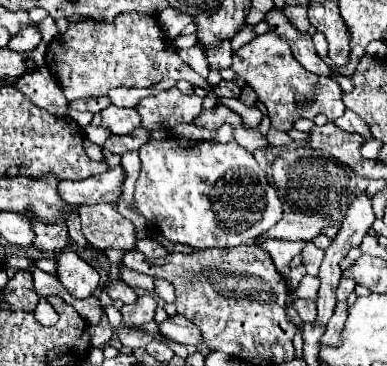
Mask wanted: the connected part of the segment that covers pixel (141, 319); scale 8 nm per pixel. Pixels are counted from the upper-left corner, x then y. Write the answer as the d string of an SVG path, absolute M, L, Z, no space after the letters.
M142 295L134 305L124 305L122 317L124 317L124 325L142 325L154 319L154 311L156 311L156 301L152 295Z

